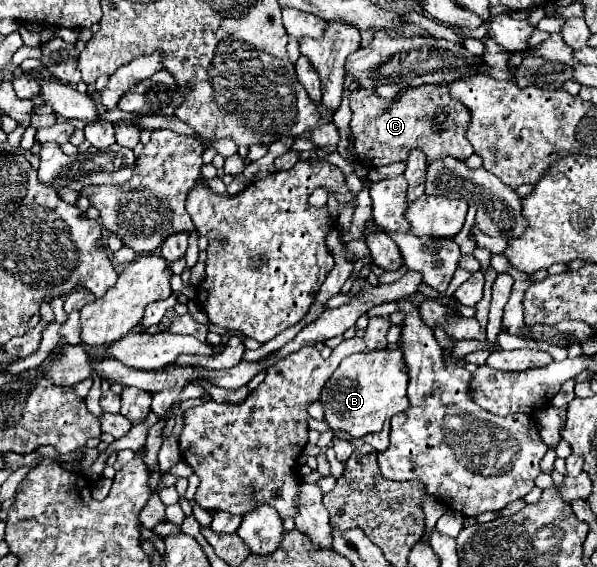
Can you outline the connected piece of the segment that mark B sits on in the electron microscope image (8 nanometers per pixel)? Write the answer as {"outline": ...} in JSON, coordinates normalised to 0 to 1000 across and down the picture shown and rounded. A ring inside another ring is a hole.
{"outline":[[[637,616],[586,626],[543,679],[536,707],[553,757],[576,757],[590,771],[637,760],[647,739],[680,721],[680,647],[670,619]]]}

